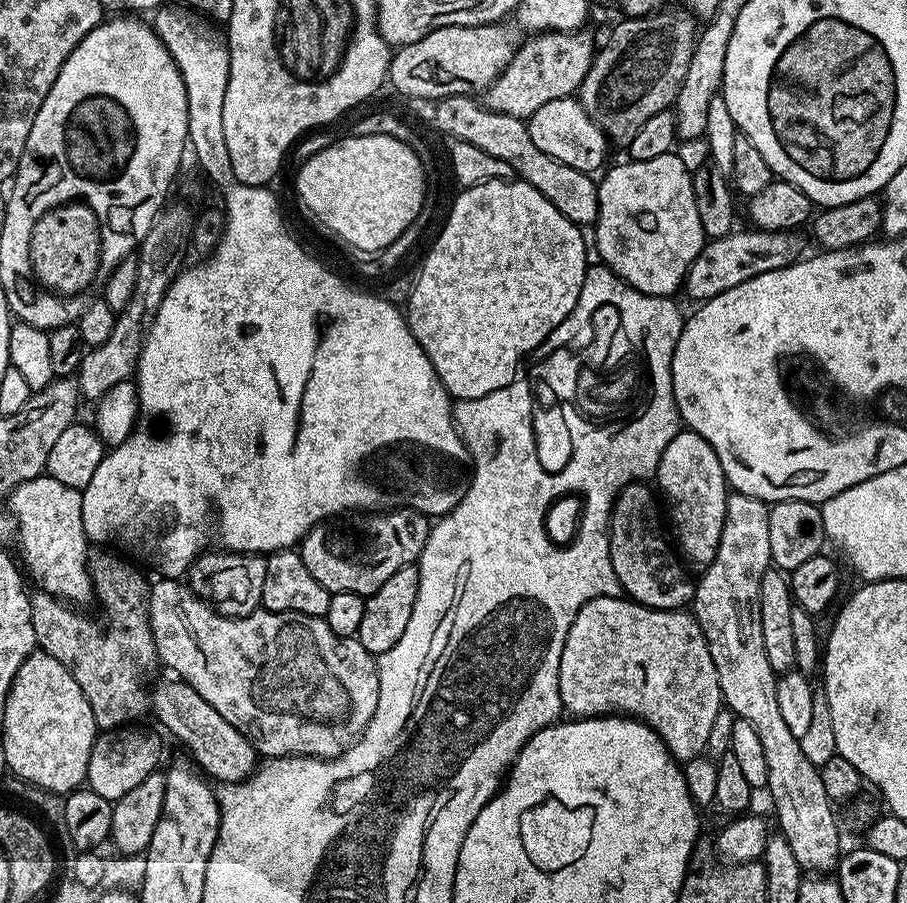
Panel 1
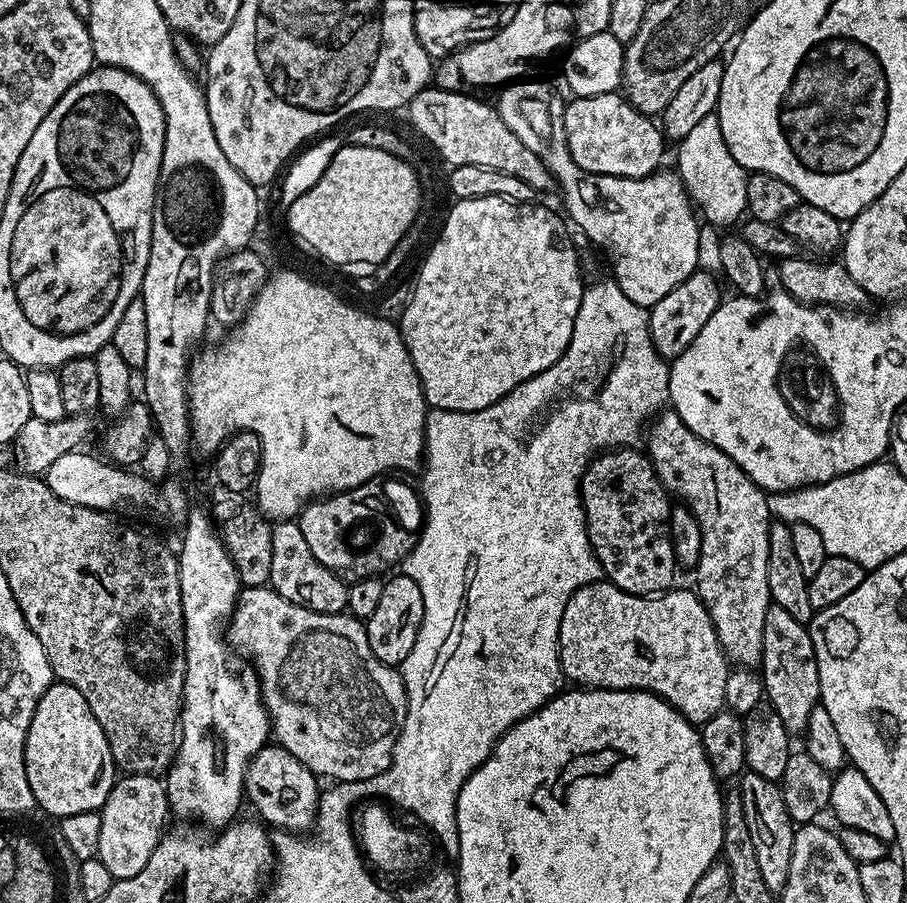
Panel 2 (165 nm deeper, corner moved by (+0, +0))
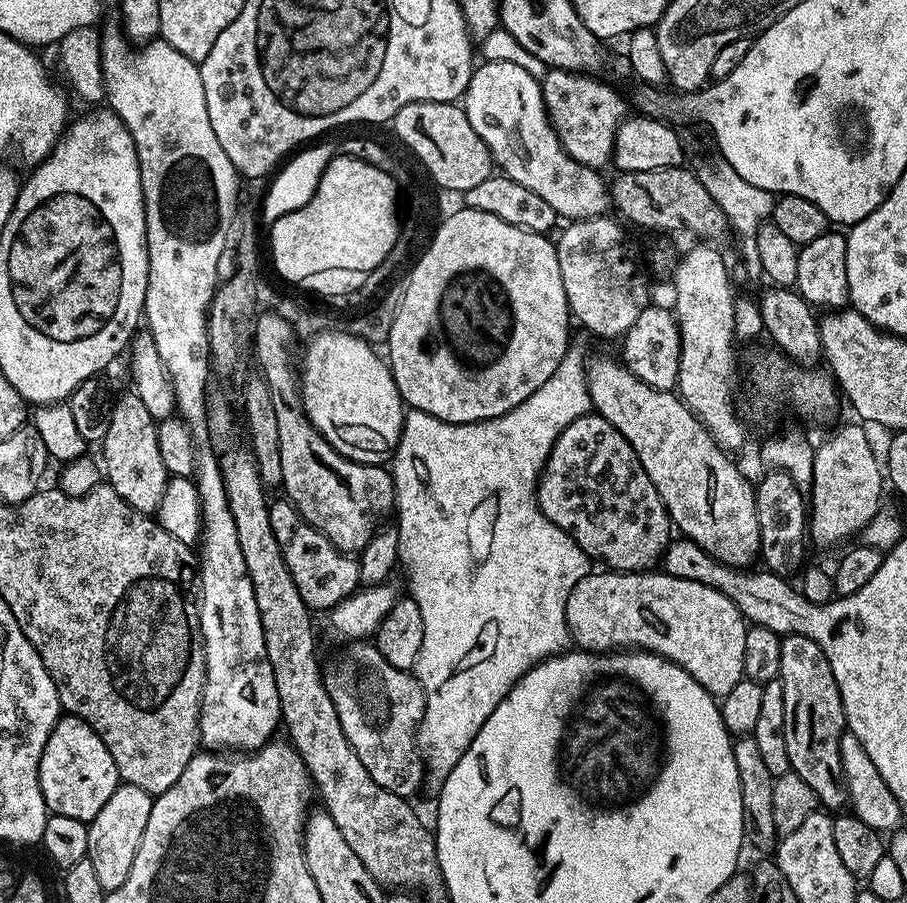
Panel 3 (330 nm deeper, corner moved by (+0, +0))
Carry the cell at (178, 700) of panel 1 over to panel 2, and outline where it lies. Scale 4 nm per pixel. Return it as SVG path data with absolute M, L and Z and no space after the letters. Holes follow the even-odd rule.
M269 742L254 754L244 775L244 794L247 803L256 807L255 815L265 825L293 834L304 834L316 823L316 805L320 801L321 789L316 788L318 778L290 750Z

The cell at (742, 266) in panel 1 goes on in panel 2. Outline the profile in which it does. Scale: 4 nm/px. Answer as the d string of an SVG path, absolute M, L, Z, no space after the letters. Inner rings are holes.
M695 271L686 278L686 282L678 282L662 302L658 302L651 308L648 314L648 325L652 341L656 347L656 353L666 361L673 361L698 338L698 330L710 322L710 314L722 302L720 296L720 284L716 281L717 277L711 272Z

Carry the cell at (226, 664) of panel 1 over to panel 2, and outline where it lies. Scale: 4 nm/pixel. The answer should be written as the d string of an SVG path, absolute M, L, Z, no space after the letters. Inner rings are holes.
M270 586L244 588L240 597L236 599L236 609L232 611L230 623L226 628L226 639L229 645L251 665L256 673L256 678L260 682L260 698L264 701L264 709L268 712L270 732L275 743L286 750L290 750L290 754L294 754L294 758L298 758L298 762L302 762L302 766L309 768L317 778L329 776L329 781L342 784L369 780L388 769L392 761L392 751L396 745L396 739L408 713L408 691L404 689L404 677L393 665L384 664L378 658L374 658L374 650L370 650L368 633L361 621L347 614L338 616L318 614L314 610L294 606L294 602L286 602L286 598L282 598Z

